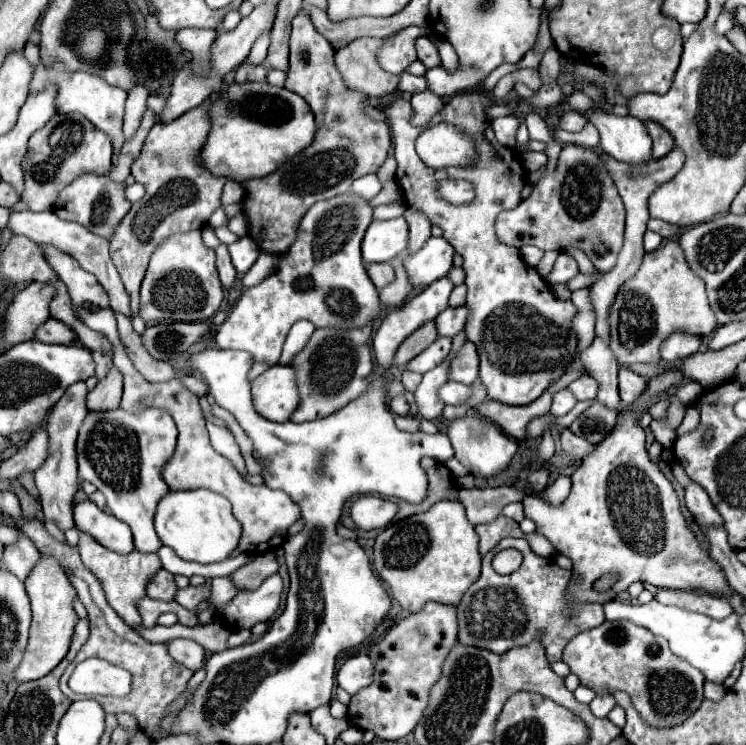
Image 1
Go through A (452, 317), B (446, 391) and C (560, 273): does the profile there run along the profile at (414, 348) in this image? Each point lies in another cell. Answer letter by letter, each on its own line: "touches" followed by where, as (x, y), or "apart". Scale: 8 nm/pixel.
A: touches (435, 328)
B: apart
C: apart

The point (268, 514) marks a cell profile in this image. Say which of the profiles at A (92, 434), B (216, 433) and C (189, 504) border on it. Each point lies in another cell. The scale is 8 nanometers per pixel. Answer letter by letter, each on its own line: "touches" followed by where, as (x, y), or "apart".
A: touches (176, 436)
B: touches (218, 452)
C: touches (225, 498)

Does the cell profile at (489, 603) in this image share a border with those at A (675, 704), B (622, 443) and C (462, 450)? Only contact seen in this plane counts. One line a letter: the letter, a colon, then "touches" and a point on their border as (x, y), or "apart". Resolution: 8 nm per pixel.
A: touches (577, 634)
B: touches (579, 605)
C: apart

